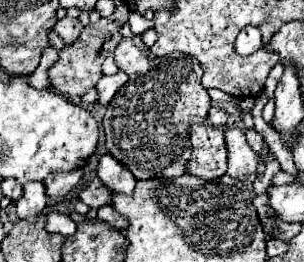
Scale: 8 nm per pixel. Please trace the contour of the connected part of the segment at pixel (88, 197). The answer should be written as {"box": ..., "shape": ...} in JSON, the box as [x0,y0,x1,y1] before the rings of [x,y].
{"box":[78,178,110,208],"shape":[[[94,178],[80,194],[78,194],[78,198],[84,202],[84,204],[88,204],[90,208],[100,208],[100,206],[104,206],[104,204],[110,204],[110,190],[98,180],[98,178]]]}

